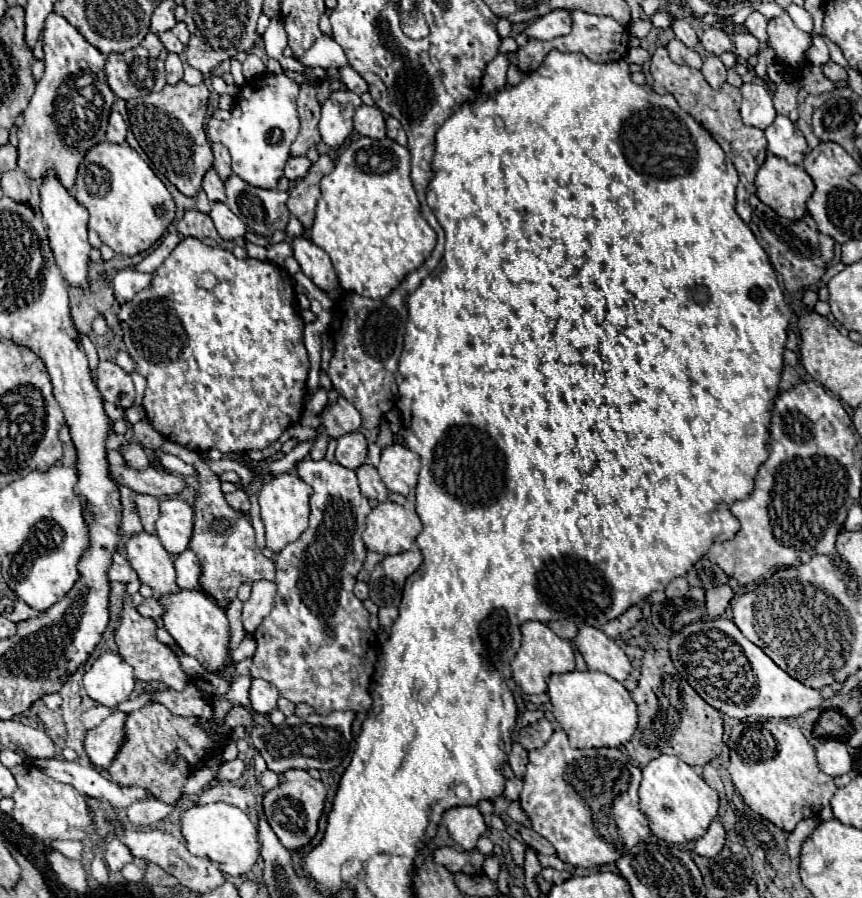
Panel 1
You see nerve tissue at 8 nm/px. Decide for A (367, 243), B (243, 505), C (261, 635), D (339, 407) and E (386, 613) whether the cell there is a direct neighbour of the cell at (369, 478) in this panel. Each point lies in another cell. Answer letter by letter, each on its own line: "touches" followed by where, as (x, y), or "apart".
A: apart
B: apart
C: touches (359, 486)
D: apart
E: apart

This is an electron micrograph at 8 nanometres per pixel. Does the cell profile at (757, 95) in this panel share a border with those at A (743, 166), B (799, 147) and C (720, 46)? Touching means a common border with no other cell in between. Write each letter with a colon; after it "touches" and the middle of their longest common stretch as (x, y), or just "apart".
A: touches (741, 117)
B: touches (771, 123)
C: apart

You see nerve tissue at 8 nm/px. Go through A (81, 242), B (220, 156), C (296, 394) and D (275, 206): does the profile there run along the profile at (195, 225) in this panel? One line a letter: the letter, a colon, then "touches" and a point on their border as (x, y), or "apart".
A: apart
B: apart
C: touches (192, 236)
D: apart

